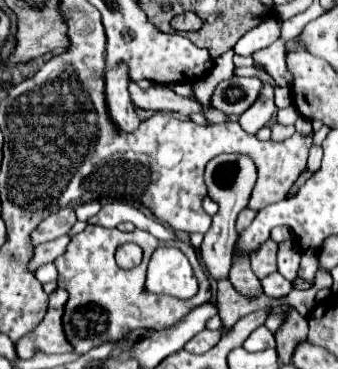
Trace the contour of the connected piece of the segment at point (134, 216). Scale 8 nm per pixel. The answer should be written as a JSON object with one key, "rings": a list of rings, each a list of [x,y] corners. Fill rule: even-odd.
{"rings":[[[123,201],[105,203],[101,207],[101,211],[89,219],[91,225],[103,225],[103,227],[117,227],[123,221],[131,221],[137,229],[145,229],[147,233],[155,235],[159,241],[175,241],[177,239],[173,229],[161,225],[159,221],[141,213],[137,207],[131,207],[129,203],[123,203]]]}

